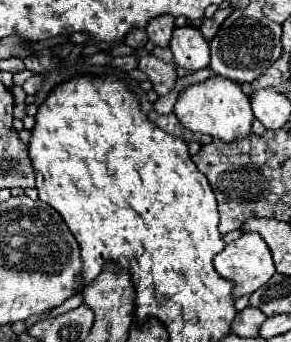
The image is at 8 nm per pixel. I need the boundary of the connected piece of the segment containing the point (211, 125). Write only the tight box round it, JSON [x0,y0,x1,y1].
[174,74,254,142]

